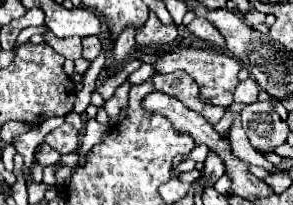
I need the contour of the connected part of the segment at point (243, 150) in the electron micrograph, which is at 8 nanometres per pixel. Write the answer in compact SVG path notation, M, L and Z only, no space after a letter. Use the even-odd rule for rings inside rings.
M239 112L233 114L233 124L231 124L229 136L231 136L231 150L235 152L237 158L241 158L241 160L245 160L249 164L261 166L265 170L273 170L273 164L269 164L267 158L249 144L249 138L245 136L245 130L241 128L241 116L239 116Z

